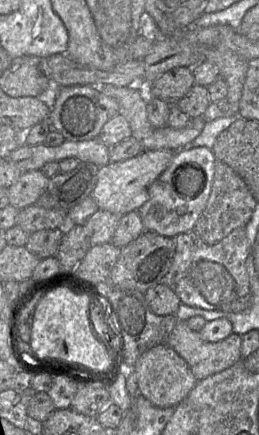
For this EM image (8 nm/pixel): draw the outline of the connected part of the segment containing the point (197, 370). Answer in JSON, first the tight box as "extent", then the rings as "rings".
{"extent":[166,320,242,381],"rings":[[[178,320],[166,343],[182,357],[199,381],[230,368],[242,360],[242,336],[232,333],[218,342],[205,341],[191,330],[186,321]]]}

